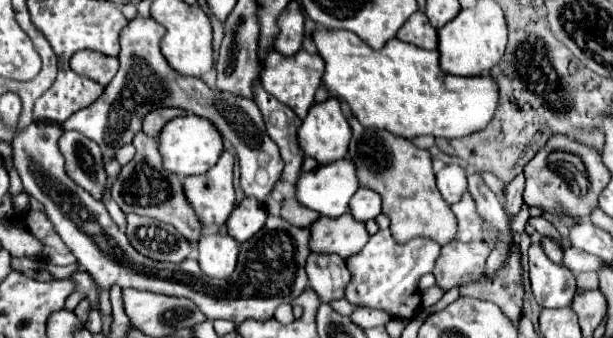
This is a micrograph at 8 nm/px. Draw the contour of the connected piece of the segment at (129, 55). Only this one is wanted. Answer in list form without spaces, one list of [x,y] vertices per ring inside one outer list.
[[[135,18],[129,22],[127,30],[121,34],[121,52],[119,52],[119,72],[105,88],[105,92],[91,104],[89,108],[73,114],[63,126],[77,128],[83,136],[91,138],[99,144],[105,162],[115,156],[115,152],[133,140],[133,136],[141,130],[141,122],[147,112],[157,108],[183,108],[191,114],[203,116],[211,120],[225,140],[229,140],[239,156],[241,164],[241,188],[247,196],[255,196],[259,202],[265,202],[267,194],[273,190],[279,174],[283,170],[283,162],[275,142],[267,136],[263,116],[257,104],[251,98],[243,98],[231,92],[223,92],[217,88],[209,88],[201,78],[183,76],[171,70],[169,62],[159,50],[159,42],[165,36],[165,28],[157,24],[153,18]]]

